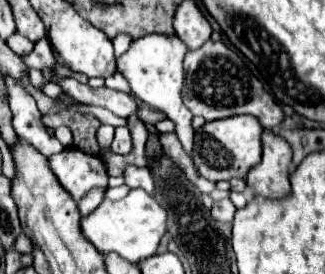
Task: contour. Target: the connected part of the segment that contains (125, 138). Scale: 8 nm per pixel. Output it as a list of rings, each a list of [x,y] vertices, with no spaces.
[[[121,126],[121,128],[115,128],[115,140],[111,144],[111,150],[115,154],[121,154],[121,156],[127,156],[131,152],[133,144],[131,144],[131,134],[127,130],[127,126]]]

